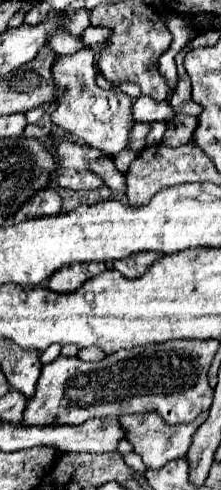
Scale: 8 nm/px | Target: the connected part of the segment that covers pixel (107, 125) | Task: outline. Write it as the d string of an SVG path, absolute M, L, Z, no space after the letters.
M80 49L74 55L58 57L52 67L56 87L64 89L56 103L58 109L52 111L50 119L56 127L80 137L94 149L100 149L108 155L116 155L128 145L128 135L132 129L132 99L126 93L104 91L96 85L96 69L94 69L94 53L92 49Z

